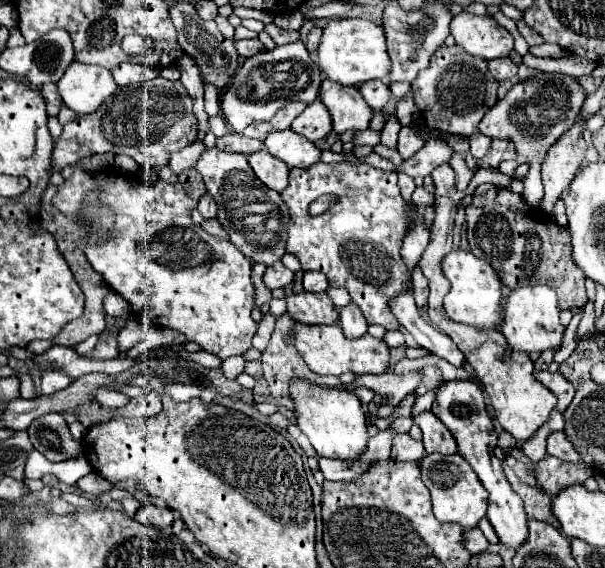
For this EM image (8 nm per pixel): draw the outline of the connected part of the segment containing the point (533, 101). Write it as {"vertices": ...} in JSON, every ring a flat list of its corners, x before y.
{"vertices":[[543,74,541,78,525,80,509,90,509,94,499,100,491,112,485,114,483,122,479,124,479,132,491,138,507,138,515,142,515,148,521,156,529,162,529,174,523,180,523,198,527,204,535,206,543,198,543,184,541,184,541,162,557,138,567,132,577,118,577,112,585,100,583,88,571,76,561,74]]}

